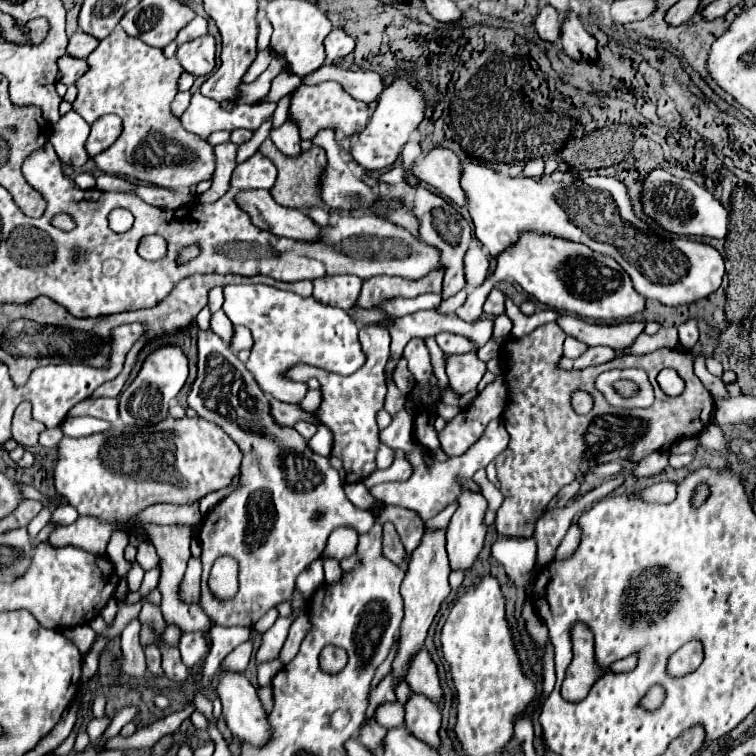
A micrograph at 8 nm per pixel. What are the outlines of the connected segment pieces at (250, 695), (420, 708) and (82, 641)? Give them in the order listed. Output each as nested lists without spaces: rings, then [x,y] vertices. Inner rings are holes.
[[[224,671],[220,685],[218,685],[218,695],[222,701],[222,715],[228,723],[228,729],[232,731],[232,735],[238,737],[240,743],[246,743],[252,747],[264,747],[272,737],[272,727],[270,727],[268,715],[260,703],[258,691],[250,685],[250,681],[240,673]]]
[[[412,695],[408,699],[406,707],[406,729],[422,743],[430,745],[432,749],[440,747],[438,729],[442,723],[442,713],[436,703],[430,699],[424,699],[422,695]]]
[[[88,623],[70,627],[70,629],[62,631],[62,633],[64,633],[64,635],[66,635],[66,637],[68,637],[68,639],[70,639],[78,649],[80,649],[82,655],[90,651],[90,647],[92,647],[92,643],[94,643],[94,639],[96,639],[96,633]]]

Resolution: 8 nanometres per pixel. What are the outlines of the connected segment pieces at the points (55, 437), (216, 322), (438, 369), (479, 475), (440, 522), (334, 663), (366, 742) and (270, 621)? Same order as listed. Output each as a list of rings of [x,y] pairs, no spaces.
[[[60,427],[46,428],[39,436],[39,444],[50,449],[50,447],[56,447],[62,441],[62,437],[64,437],[64,433]]]
[[[216,311],[216,313],[212,315],[212,331],[214,331],[226,345],[232,343],[234,325],[232,325],[232,321],[230,321],[222,311]]]
[[[434,337],[424,339],[426,346],[430,352],[431,362],[433,365],[434,375],[437,378],[437,386],[443,387],[449,384],[449,379],[445,370],[444,353],[438,347]]]
[[[478,470],[472,478],[481,488],[481,493],[487,499],[488,507],[490,509],[498,509],[504,501],[499,485],[492,485],[488,479],[486,479],[486,470]]]
[[[456,501],[450,503],[448,507],[444,507],[444,511],[440,511],[432,521],[426,521],[426,523],[424,523],[424,529],[438,529],[438,527],[446,529],[446,525],[450,523],[454,511],[456,511]]]
[[[326,647],[322,653],[320,653],[320,667],[328,673],[338,673],[340,669],[344,669],[346,665],[346,651],[340,649],[340,647]]]
[[[376,721],[368,723],[368,727],[362,727],[358,733],[358,741],[372,753],[378,753],[382,749],[382,741],[386,737],[386,729],[378,725]]]
[[[272,607],[272,609],[270,609],[270,611],[268,611],[268,613],[266,613],[266,615],[264,615],[256,625],[254,625],[254,629],[256,629],[256,631],[260,631],[260,633],[268,631],[268,629],[274,625],[274,621],[278,619],[278,615],[276,615],[276,613],[278,613],[278,609],[276,609],[276,607]]]

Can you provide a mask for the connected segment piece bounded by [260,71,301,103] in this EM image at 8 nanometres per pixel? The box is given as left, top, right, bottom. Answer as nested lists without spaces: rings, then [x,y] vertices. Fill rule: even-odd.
[[[282,71],[273,79],[271,90],[262,101],[277,103],[282,97],[290,94],[301,84],[301,78],[291,71]]]

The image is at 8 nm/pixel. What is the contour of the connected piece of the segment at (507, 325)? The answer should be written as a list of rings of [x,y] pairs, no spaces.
[[[498,315],[494,319],[494,331],[492,331],[492,339],[498,339],[498,337],[508,337],[510,335],[510,329],[512,329],[512,323],[506,315]]]

